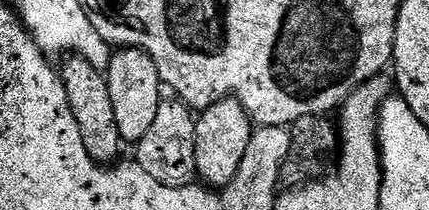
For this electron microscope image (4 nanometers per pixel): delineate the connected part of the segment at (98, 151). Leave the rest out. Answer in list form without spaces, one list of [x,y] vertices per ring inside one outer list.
[[[69,55],[64,61],[65,66],[60,66],[59,69],[61,81],[65,84],[67,99],[71,103],[71,115],[75,115],[75,123],[79,123],[87,155],[102,163],[116,162],[117,152],[123,148],[123,142],[119,135],[119,123],[115,123],[115,106],[111,103],[111,91],[106,74],[87,63],[85,57]]]

